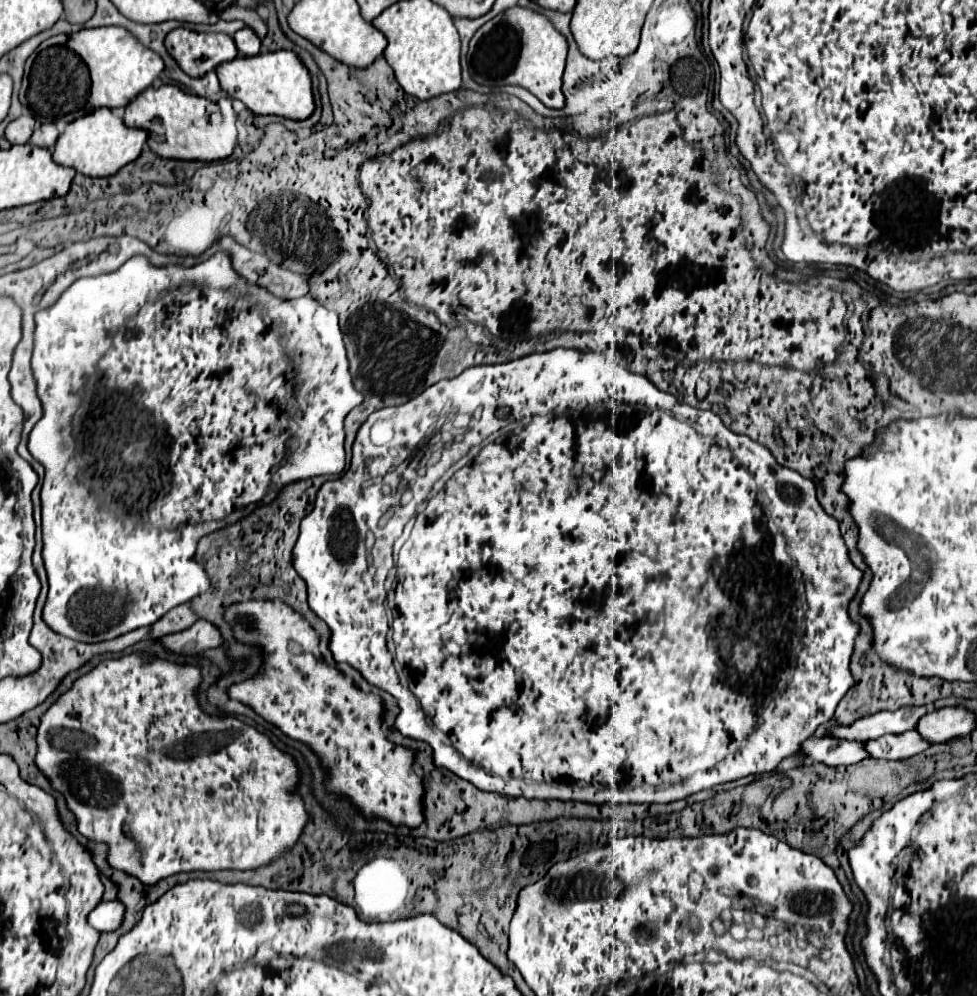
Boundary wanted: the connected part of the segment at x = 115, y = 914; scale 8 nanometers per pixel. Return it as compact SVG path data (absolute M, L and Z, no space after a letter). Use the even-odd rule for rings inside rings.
M101 901L91 913L89 913L89 925L97 929L99 933L103 931L115 931L121 925L125 907L121 901Z

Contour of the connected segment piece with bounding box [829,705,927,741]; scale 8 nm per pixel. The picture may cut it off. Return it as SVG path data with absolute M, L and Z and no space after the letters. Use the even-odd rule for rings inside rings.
M903 707L897 711L879 711L875 715L867 715L857 719L847 727L831 727L829 735L839 739L857 739L857 741L871 741L875 737L883 737L889 733L905 733L915 729L919 719L927 715L927 707Z

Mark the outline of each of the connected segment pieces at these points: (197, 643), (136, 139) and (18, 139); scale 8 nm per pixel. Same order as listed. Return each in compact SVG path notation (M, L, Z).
M199 619L193 627L167 635L161 639L165 643L167 649L181 653L181 655L197 655L201 651L213 649L223 645L223 635L219 633L219 629L205 619Z
M95 109L91 115L85 115L81 119L75 119L67 125L67 129L61 133L53 159L59 165L73 167L77 173L91 175L91 177L109 177L117 173L123 165L135 161L141 155L141 149L147 141L147 133L143 129L133 129L123 123L121 117L115 117L111 109Z
M31 111L23 113L21 117L17 117L15 121L11 121L5 129L5 139L11 141L13 145L15 143L29 143L33 131L35 131L35 117Z

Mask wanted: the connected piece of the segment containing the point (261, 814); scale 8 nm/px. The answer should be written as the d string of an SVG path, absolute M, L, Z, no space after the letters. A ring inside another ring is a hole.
M137 651L137 653L117 657L117 659L101 661L95 669L91 669L89 673L79 677L73 683L73 687L67 693L63 693L41 717L41 725L39 725L39 733L37 733L39 749L37 749L35 765L39 765L39 771L49 779L51 787L65 797L67 809L71 813L73 813L73 799L75 799L77 813L73 813L73 815L77 819L79 833L83 837L87 837L89 841L105 843L107 845L107 863L113 869L119 869L119 871L125 871L127 875L137 877L143 885L155 885L157 881L161 881L169 875L189 873L189 871L217 871L217 869L243 869L245 871L245 869L257 869L257 867L269 865L269 863L285 857L287 851L291 851L297 845L307 821L311 819L309 811L303 805L303 799L299 797L301 777L299 777L299 767L295 763L295 757L279 751L267 735L241 723L235 717L211 717L211 715L203 713L201 705L199 705L199 697L197 697L201 681L203 681L201 667L197 667L197 665L179 665L175 661L167 661L157 655L149 655L145 651ZM285 837L291 837L293 845L287 845Z

